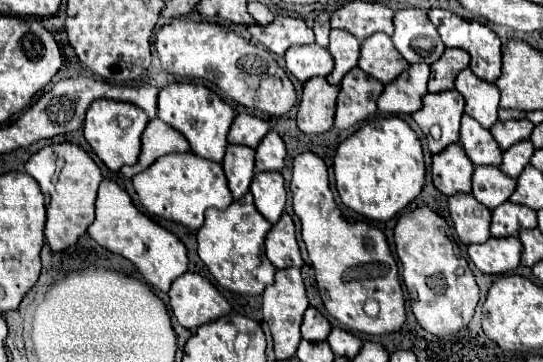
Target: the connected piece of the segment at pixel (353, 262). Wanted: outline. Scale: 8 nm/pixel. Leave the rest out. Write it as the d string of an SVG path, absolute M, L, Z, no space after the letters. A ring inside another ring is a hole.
M312 152L294 158L292 166L292 202L294 212L302 222L302 240L316 270L320 298L332 318L352 332L372 336L398 332L406 320L404 294L398 280L398 266L382 230L372 224L350 224L338 210L328 186L328 166ZM376 298L380 304L378 316L370 318L364 312L364 302Z

